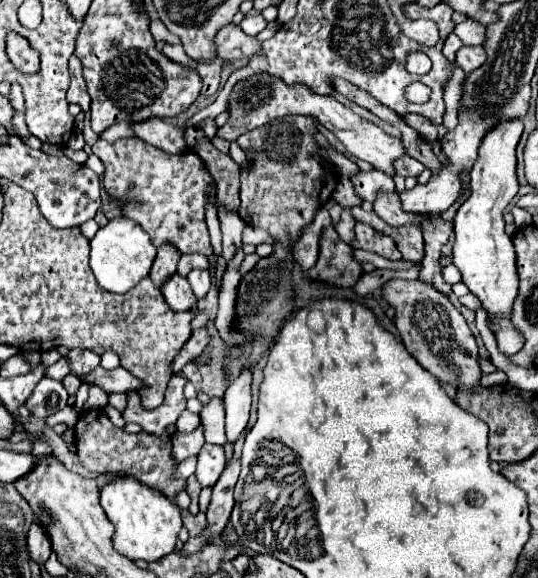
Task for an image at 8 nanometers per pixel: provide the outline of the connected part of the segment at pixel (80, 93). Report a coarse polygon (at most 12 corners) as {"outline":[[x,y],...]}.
{"outline":[[69,60],[71,84],[67,100],[79,104],[87,114],[91,98],[87,94],[81,64]]}

